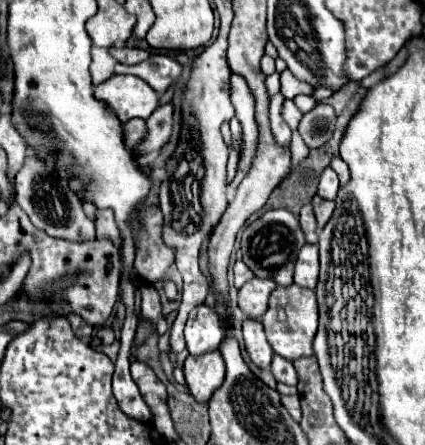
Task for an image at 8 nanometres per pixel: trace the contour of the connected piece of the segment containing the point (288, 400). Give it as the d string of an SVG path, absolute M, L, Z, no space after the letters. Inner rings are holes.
M281 395L281 402L283 406L286 406L286 410L290 412L290 416L300 422L300 404L298 404L297 395Z

